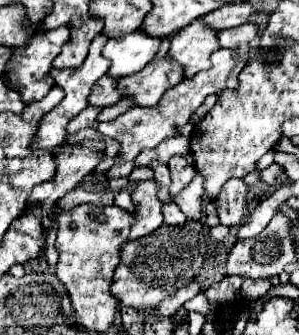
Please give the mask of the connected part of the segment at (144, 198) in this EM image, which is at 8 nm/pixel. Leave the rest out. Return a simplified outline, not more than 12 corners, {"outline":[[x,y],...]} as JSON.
{"outline":[[141,181],[131,193],[135,223],[129,239],[163,225],[159,183]]}

